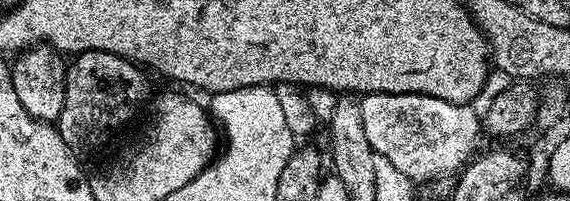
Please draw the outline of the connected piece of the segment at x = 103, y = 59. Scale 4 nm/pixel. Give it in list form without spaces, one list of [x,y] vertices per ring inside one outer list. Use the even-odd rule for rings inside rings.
[[[86,50],[69,59],[66,67],[64,108],[56,123],[58,134],[75,155],[90,154],[110,138],[113,130],[134,118],[134,113],[150,98],[147,71],[139,63],[129,62],[103,50]]]

